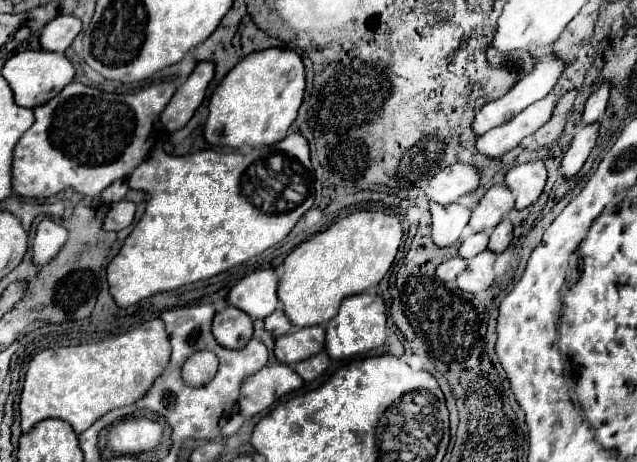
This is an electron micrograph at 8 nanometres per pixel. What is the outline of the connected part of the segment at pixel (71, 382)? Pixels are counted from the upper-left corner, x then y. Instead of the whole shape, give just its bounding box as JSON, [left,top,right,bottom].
[22,319,170,433]

